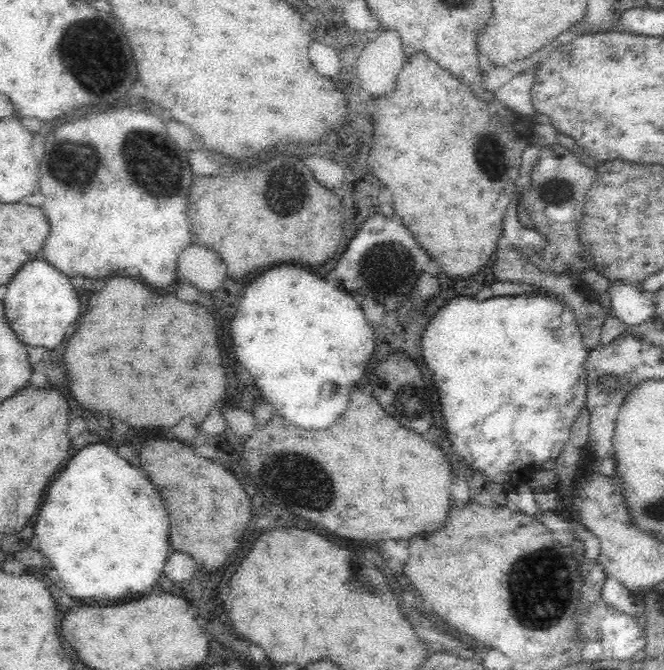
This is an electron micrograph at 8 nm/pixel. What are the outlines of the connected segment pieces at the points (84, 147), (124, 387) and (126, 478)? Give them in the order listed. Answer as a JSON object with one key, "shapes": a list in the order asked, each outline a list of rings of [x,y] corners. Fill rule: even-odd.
{"shapes":[[[[120,104],[111,109],[90,109],[78,114],[76,118],[70,116],[64,118],[64,122],[62,120],[58,124],[54,122],[52,126],[54,126],[54,130],[52,130],[52,136],[46,138],[46,152],[44,152],[44,160],[40,166],[40,190],[46,196],[44,204],[41,204],[40,207],[50,222],[50,234],[44,241],[42,258],[66,276],[86,276],[86,278],[94,278],[94,280],[98,278],[100,280],[100,278],[112,276],[116,272],[124,272],[126,268],[138,268],[138,272],[142,274],[142,280],[156,286],[156,288],[164,288],[164,286],[172,284],[180,253],[192,244],[190,221],[186,216],[186,212],[188,212],[188,188],[192,186],[188,152],[184,152],[176,146],[176,142],[168,136],[164,124],[160,124],[156,114],[150,110],[146,110],[146,112],[144,110],[130,110],[128,106],[120,106]],[[100,158],[104,160],[104,166],[96,166],[96,162]]],[[[124,276],[108,278],[104,290],[90,296],[88,310],[80,316],[78,330],[66,344],[64,364],[68,364],[68,388],[82,408],[104,416],[118,414],[132,428],[176,426],[188,414],[192,418],[200,414],[202,422],[216,404],[198,402],[220,402],[226,396],[226,370],[220,354],[218,324],[206,308],[180,302],[174,294],[156,294],[142,282]]],[[[89,444],[70,458],[52,486],[48,486],[48,494],[36,516],[34,534],[40,542],[41,553],[56,569],[62,590],[76,600],[122,600],[152,592],[170,554],[168,512],[164,500],[148,476],[122,460],[108,444]]]]}

